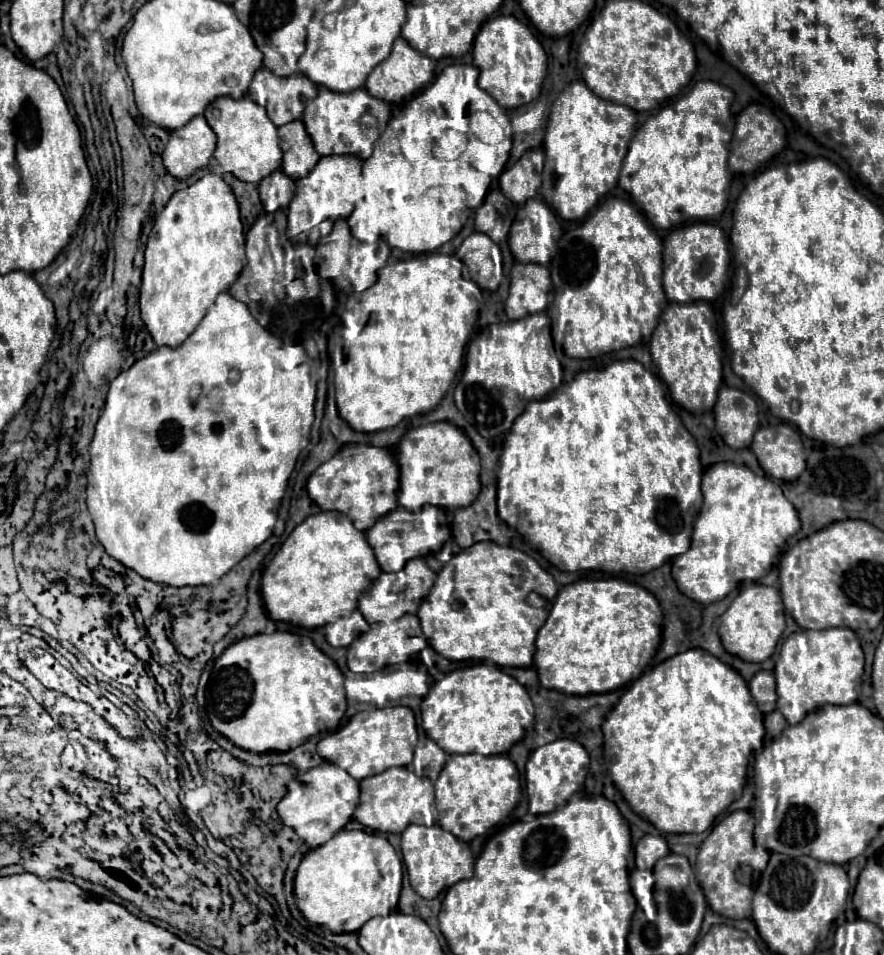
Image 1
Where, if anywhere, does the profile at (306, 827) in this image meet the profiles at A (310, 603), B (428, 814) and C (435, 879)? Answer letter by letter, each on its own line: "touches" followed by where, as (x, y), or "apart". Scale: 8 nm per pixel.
A: apart
B: touches (359, 799)
C: apart

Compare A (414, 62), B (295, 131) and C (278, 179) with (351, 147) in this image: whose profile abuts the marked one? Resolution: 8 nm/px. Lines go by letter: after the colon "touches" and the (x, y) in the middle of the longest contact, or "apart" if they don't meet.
A: touches (374, 96)
B: touches (310, 138)
C: apart

